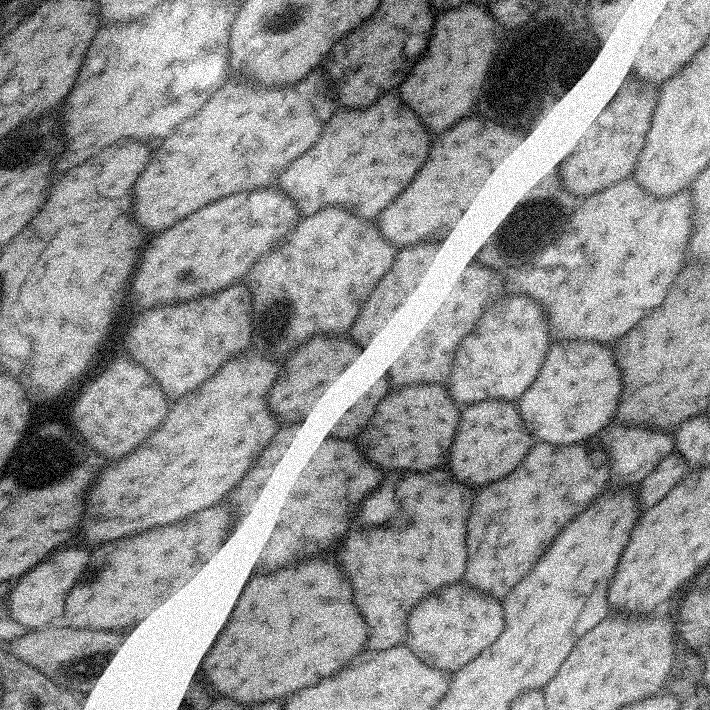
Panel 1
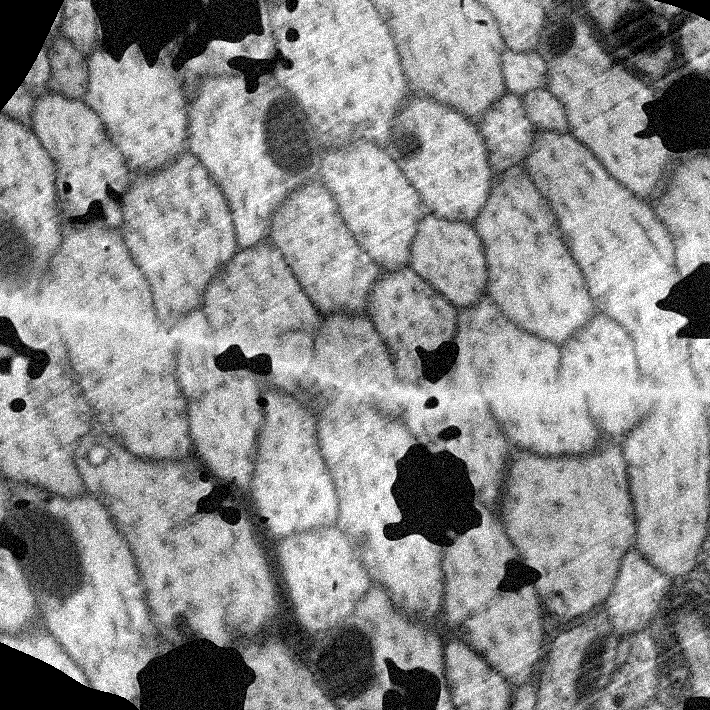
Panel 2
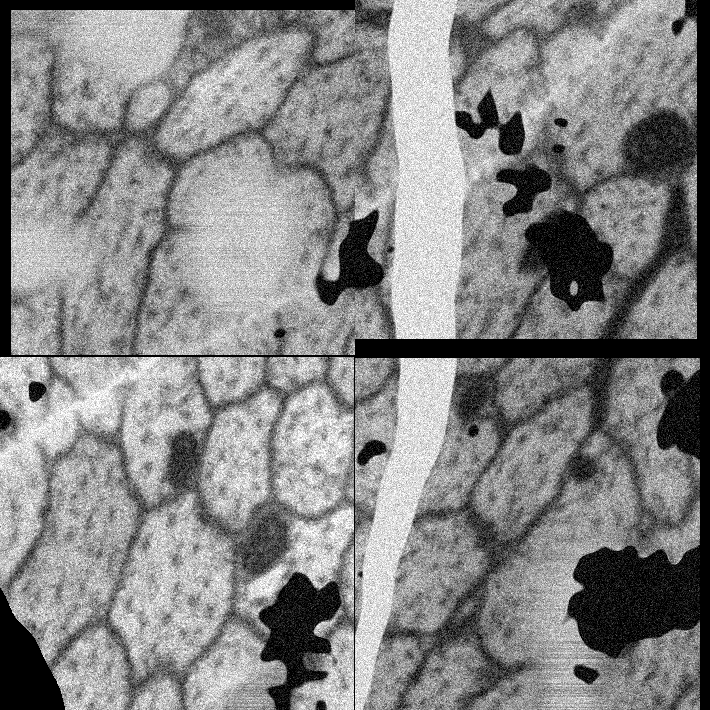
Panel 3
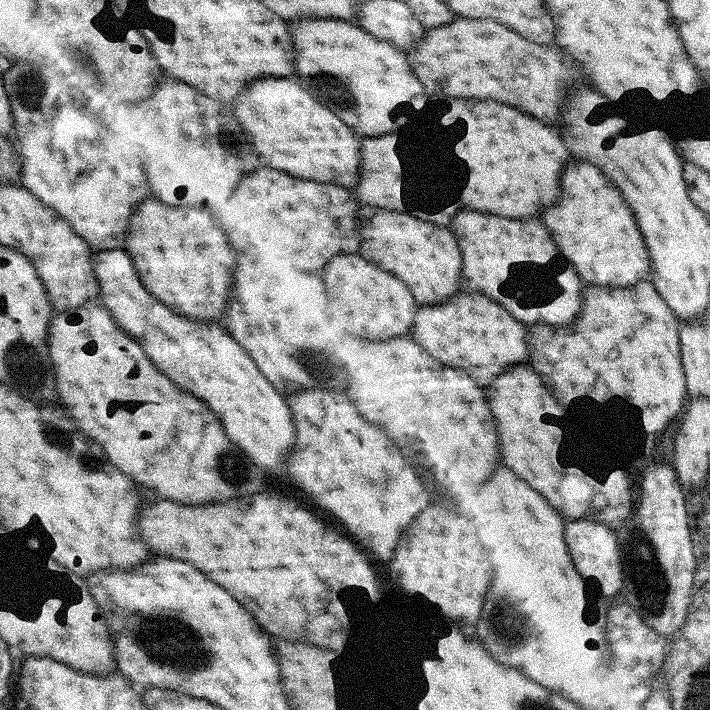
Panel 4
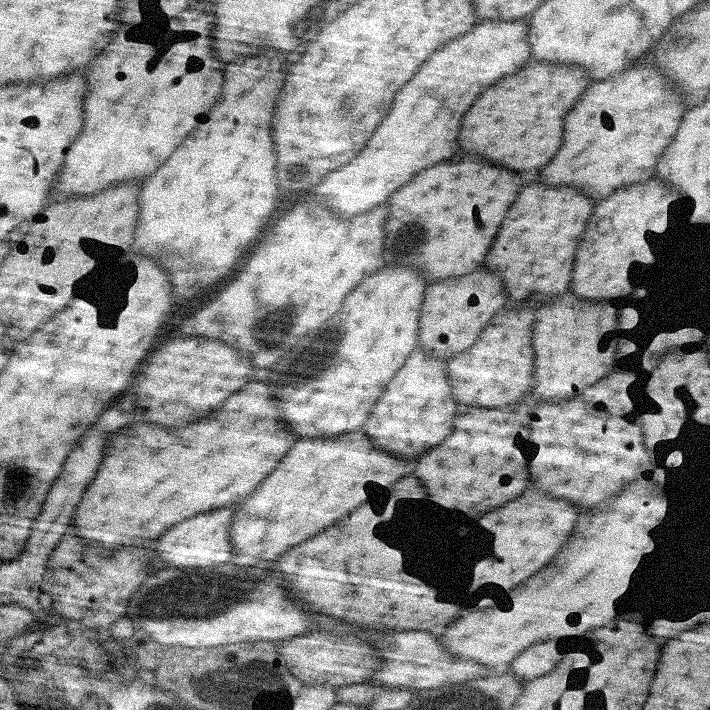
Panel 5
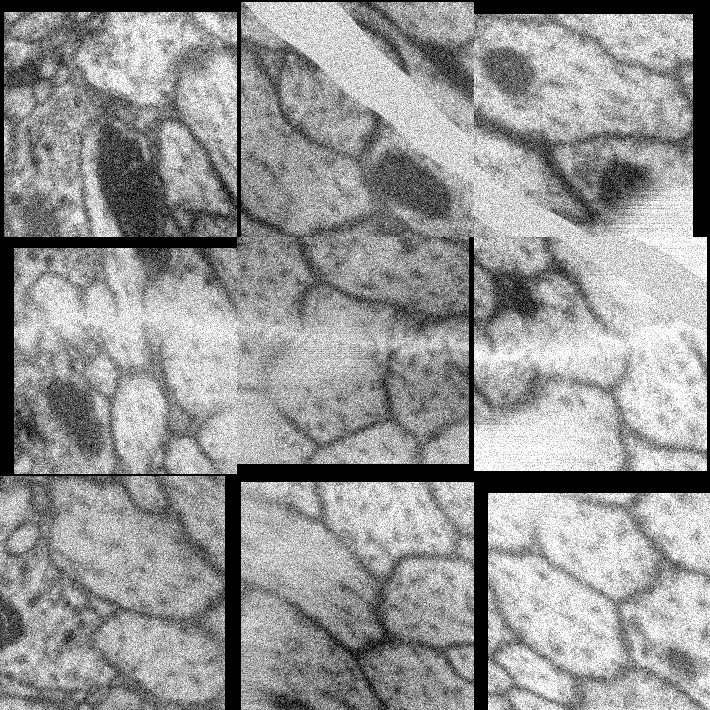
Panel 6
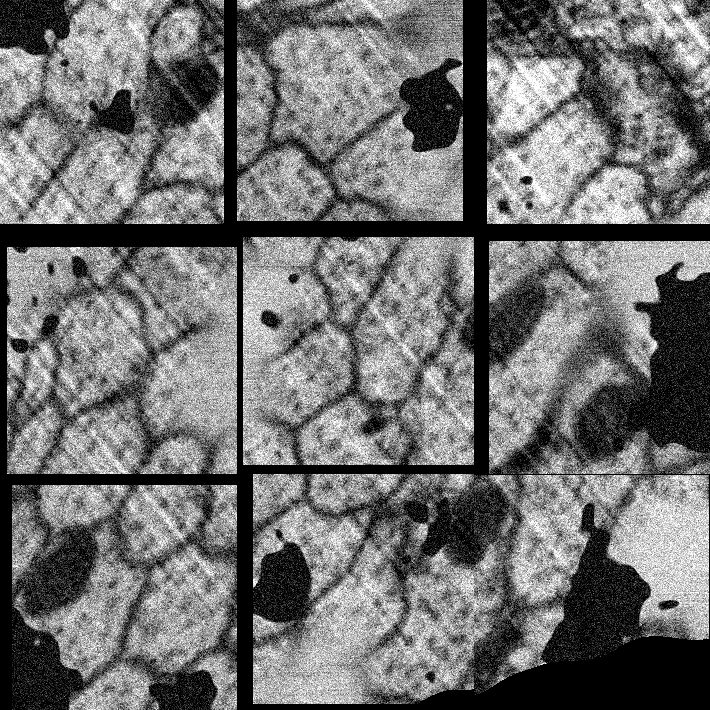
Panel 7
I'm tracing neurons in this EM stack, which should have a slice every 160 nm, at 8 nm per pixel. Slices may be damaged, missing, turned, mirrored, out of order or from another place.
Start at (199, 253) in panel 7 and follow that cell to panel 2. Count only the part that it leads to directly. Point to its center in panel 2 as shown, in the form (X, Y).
(534, 278)

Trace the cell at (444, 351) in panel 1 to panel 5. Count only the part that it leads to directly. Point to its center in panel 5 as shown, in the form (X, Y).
(533, 254)

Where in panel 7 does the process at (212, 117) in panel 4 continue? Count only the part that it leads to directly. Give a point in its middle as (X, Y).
(182, 611)

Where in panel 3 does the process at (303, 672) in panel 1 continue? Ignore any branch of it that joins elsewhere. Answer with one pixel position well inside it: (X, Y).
(349, 119)

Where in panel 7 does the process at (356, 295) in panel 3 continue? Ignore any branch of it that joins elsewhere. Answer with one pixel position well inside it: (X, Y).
(319, 366)

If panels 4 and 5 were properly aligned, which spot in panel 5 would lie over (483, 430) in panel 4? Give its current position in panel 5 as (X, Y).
(304, 443)

